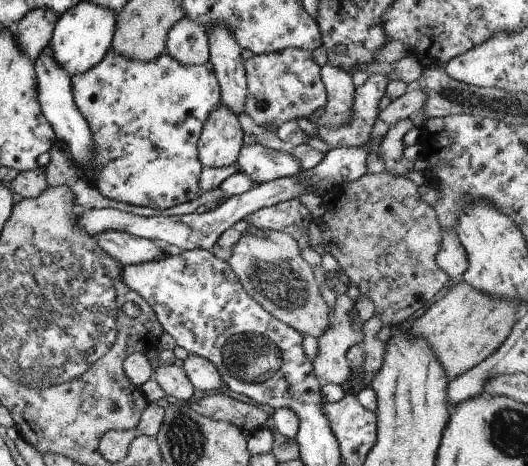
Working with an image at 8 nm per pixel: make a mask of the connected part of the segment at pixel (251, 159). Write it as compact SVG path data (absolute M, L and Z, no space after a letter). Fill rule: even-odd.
M258 142L242 145L235 163L238 171L247 175L255 184L283 177L295 179L302 170L288 154L288 150L271 150Z

